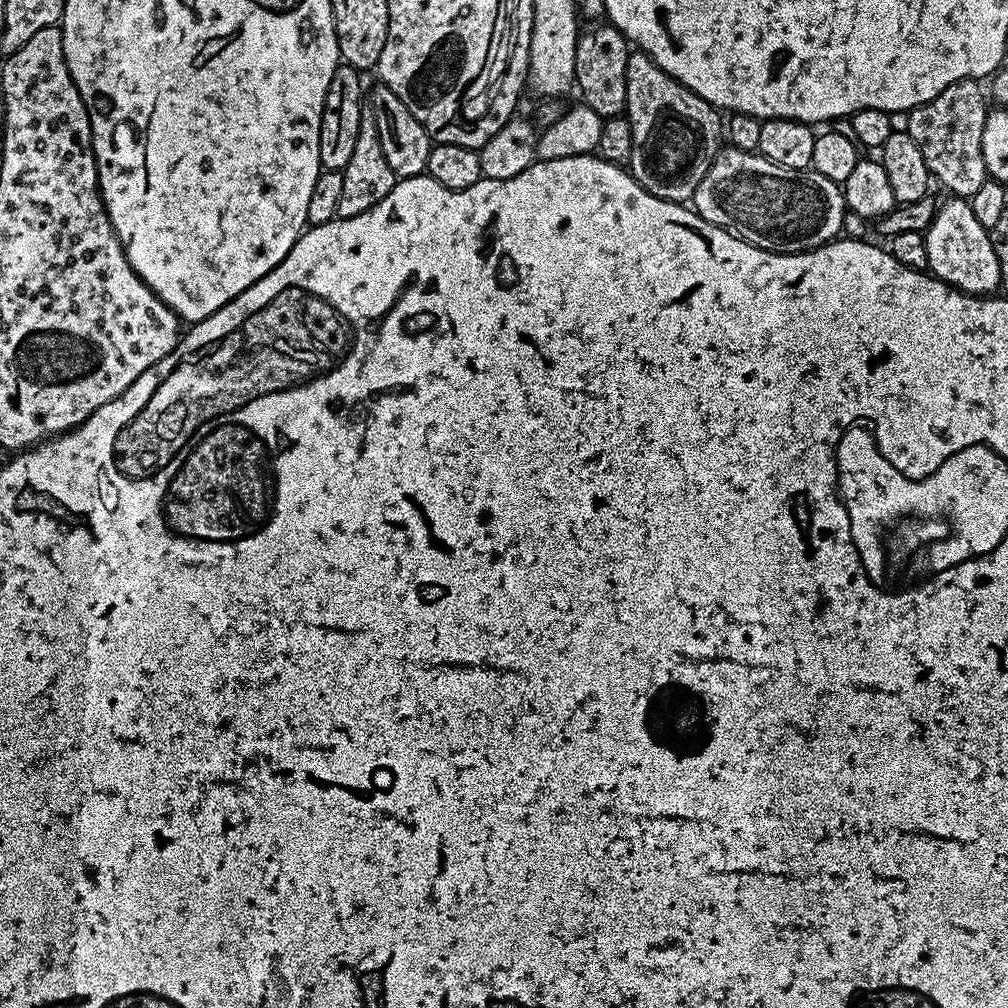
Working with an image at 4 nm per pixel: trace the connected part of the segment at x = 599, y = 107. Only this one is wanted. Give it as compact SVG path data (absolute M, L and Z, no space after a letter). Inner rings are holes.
M607 22L593 23L588 26L585 32L583 29L576 37L576 78L574 84L578 92L580 88L579 99L601 118L619 117L628 107L626 102L626 62L629 51L628 39L613 24Z

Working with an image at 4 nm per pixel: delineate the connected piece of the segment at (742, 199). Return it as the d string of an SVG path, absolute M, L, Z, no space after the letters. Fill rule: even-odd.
M731 146L721 147L717 151L702 182L698 182L690 204L706 222L724 228L762 250L786 254L813 252L837 239L843 233L840 231L844 228L846 217L843 187L830 178L811 170L783 168L761 156L759 151L743 152Z

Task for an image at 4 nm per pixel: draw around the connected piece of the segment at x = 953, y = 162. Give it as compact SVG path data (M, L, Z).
M959 80L954 82L954 86L946 86L942 94L930 98L930 102L920 104L908 113L907 132L914 142L918 142L922 158L926 158L929 177L949 188L952 191L949 193L956 198L971 198L981 188L982 182L989 179L982 158L982 130L986 126L990 104L985 89L983 92L980 87L981 81Z

